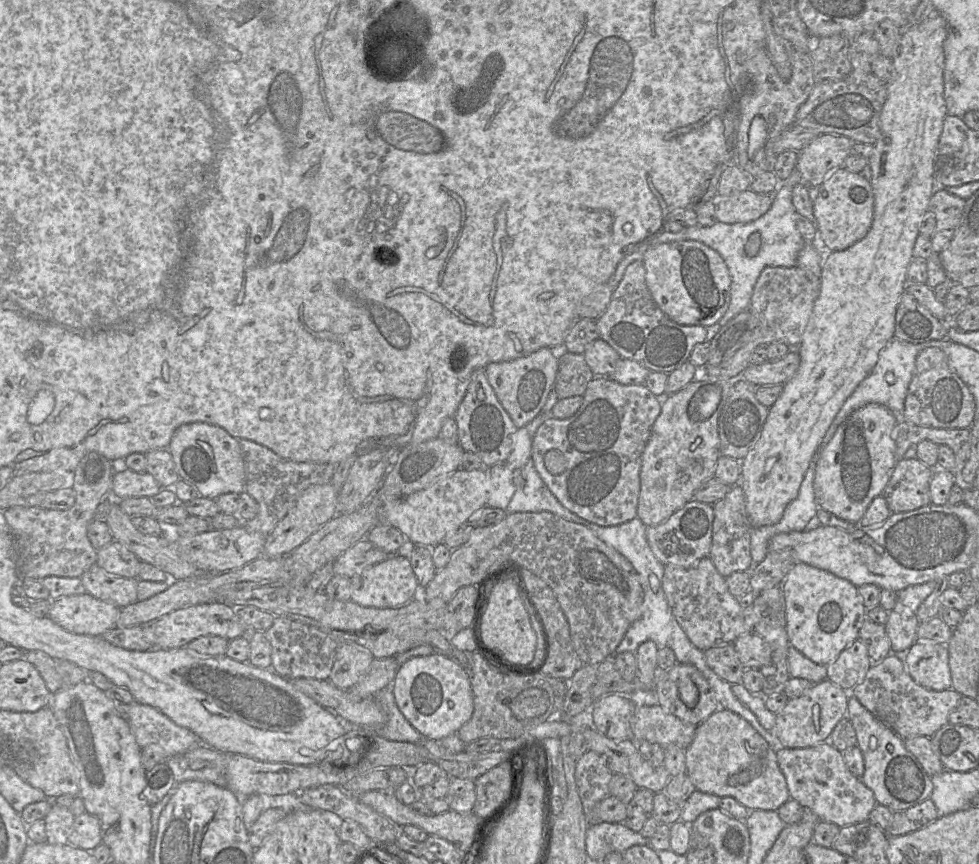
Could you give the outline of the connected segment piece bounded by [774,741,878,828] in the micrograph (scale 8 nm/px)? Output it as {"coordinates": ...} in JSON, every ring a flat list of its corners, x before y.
{"coordinates":[[830,741,806,748,774,748,791,799,814,813,820,821,834,823,840,828,868,820,878,804,874,793,850,772,843,753]]}

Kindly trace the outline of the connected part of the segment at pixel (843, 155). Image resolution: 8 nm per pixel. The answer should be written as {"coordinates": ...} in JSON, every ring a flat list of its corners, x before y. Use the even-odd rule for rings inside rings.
{"coordinates":[[821,134,799,152,796,171,803,183,818,186,835,169,844,166,856,142,846,136]]}

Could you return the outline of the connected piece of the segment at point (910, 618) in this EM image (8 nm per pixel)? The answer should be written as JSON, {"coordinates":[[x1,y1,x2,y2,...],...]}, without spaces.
{"coordinates":[[897,601,885,624,891,653,903,655,917,641,920,622,914,611]]}

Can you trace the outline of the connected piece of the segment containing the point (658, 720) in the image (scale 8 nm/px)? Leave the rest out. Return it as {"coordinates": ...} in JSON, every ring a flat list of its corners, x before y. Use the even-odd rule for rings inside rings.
{"coordinates":[[639,704,631,720,632,738,646,740,662,747,676,744,683,749,692,743,696,728,667,713,658,704,646,706]]}

